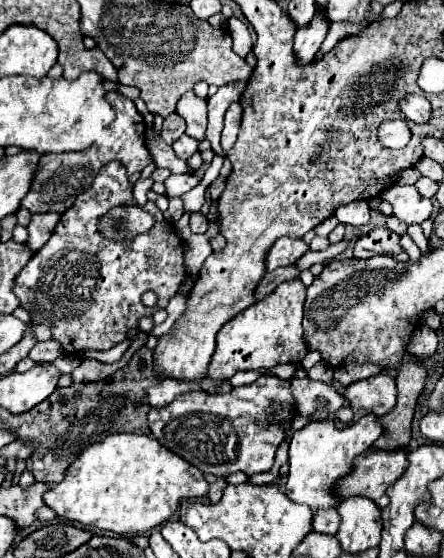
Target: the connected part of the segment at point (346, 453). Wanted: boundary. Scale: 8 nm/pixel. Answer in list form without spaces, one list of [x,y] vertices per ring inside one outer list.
[[[373,413],[365,415],[347,429],[335,429],[331,419],[325,423],[307,423],[303,429],[295,431],[289,445],[289,475],[285,495],[295,503],[309,505],[313,513],[331,507],[335,509],[341,503],[341,497],[335,493],[335,483],[353,471],[353,459],[373,445],[381,433],[383,429]]]

